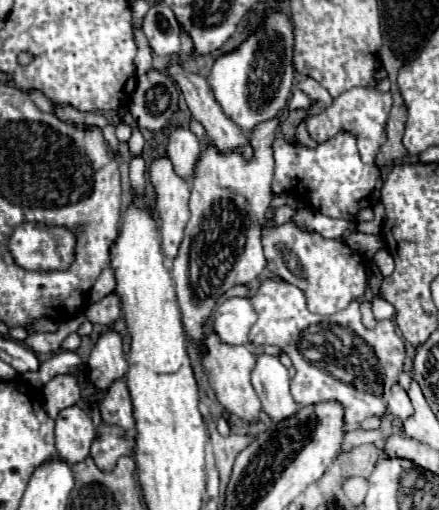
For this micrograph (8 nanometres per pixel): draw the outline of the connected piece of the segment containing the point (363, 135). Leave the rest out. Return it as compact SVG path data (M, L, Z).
M353 87L353 89L345 91L343 95L335 97L333 103L325 111L321 111L317 115L307 115L305 125L307 125L311 139L315 139L317 143L325 143L329 137L335 137L341 131L351 133L357 139L361 161L371 165L373 159L377 157L381 145L385 145L385 141L387 141L386 122L392 104L393 102L388 102L388 92L382 93L377 89L369 89L369 87Z

